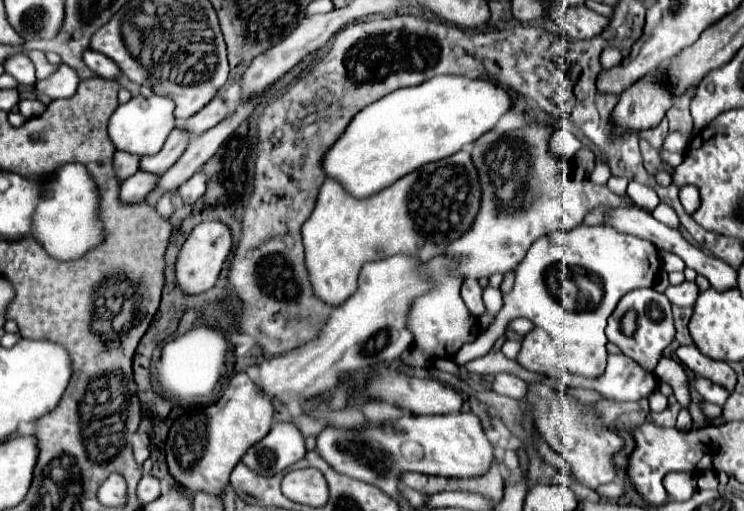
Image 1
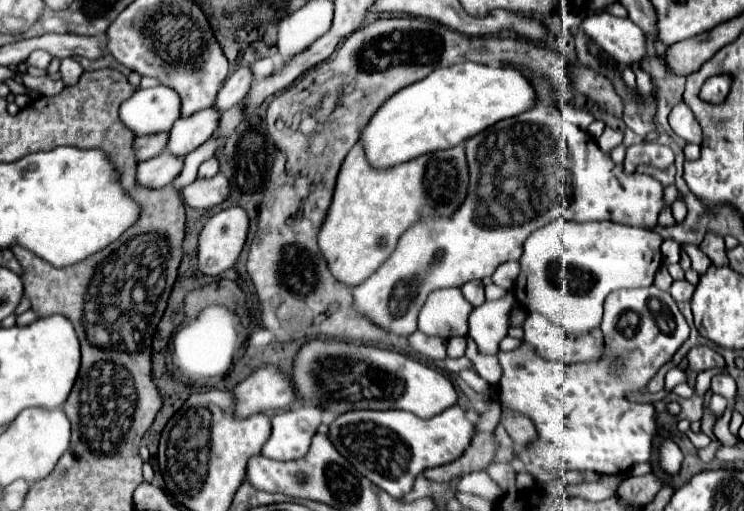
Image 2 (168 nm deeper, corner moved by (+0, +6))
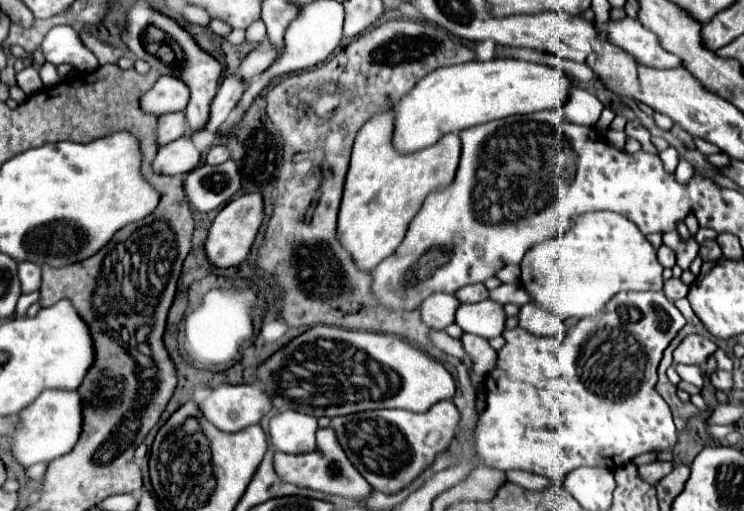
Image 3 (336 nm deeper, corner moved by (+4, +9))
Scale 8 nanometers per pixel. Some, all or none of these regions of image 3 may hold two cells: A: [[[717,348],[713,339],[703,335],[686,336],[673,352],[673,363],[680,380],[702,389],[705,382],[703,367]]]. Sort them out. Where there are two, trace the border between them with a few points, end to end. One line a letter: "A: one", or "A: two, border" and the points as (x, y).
A: two, border (674, 365), (676, 363), (684, 363), (698, 365), (702, 368)

